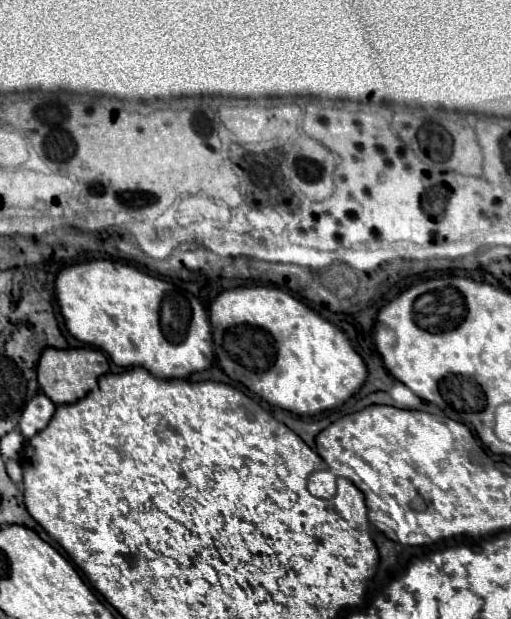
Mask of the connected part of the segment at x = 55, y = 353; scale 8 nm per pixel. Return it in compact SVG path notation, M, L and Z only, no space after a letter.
M46 348L42 352L38 364L38 384L54 404L72 404L84 398L92 388L98 386L98 378L108 372L108 358L100 350L92 348L74 348L74 350L58 350Z

